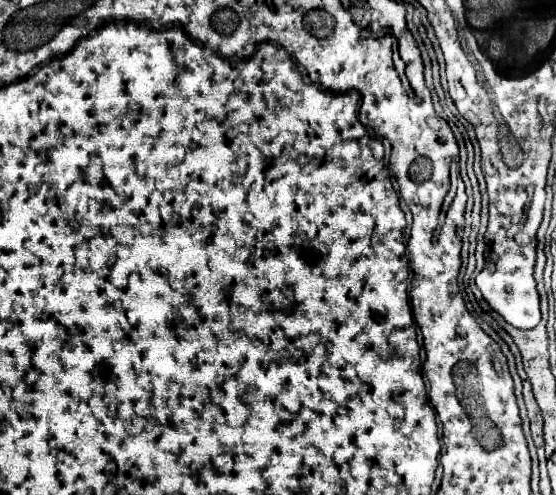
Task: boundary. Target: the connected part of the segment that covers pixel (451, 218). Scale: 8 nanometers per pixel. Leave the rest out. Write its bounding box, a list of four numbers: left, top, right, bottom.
[446,178,468,227]

